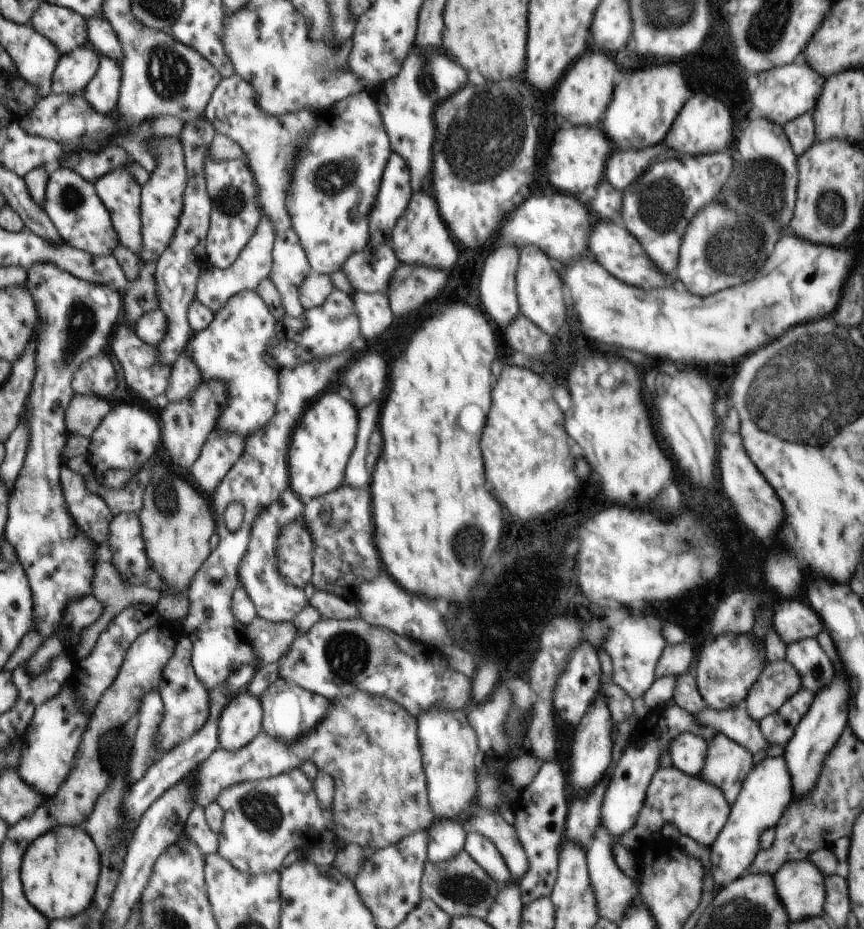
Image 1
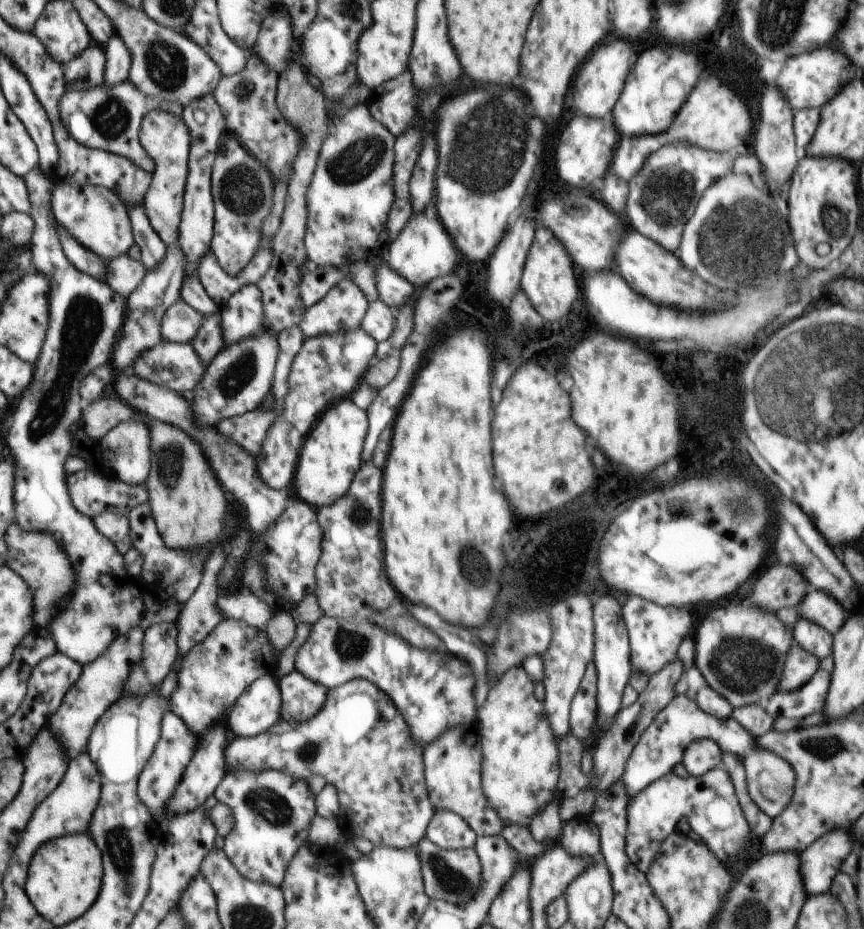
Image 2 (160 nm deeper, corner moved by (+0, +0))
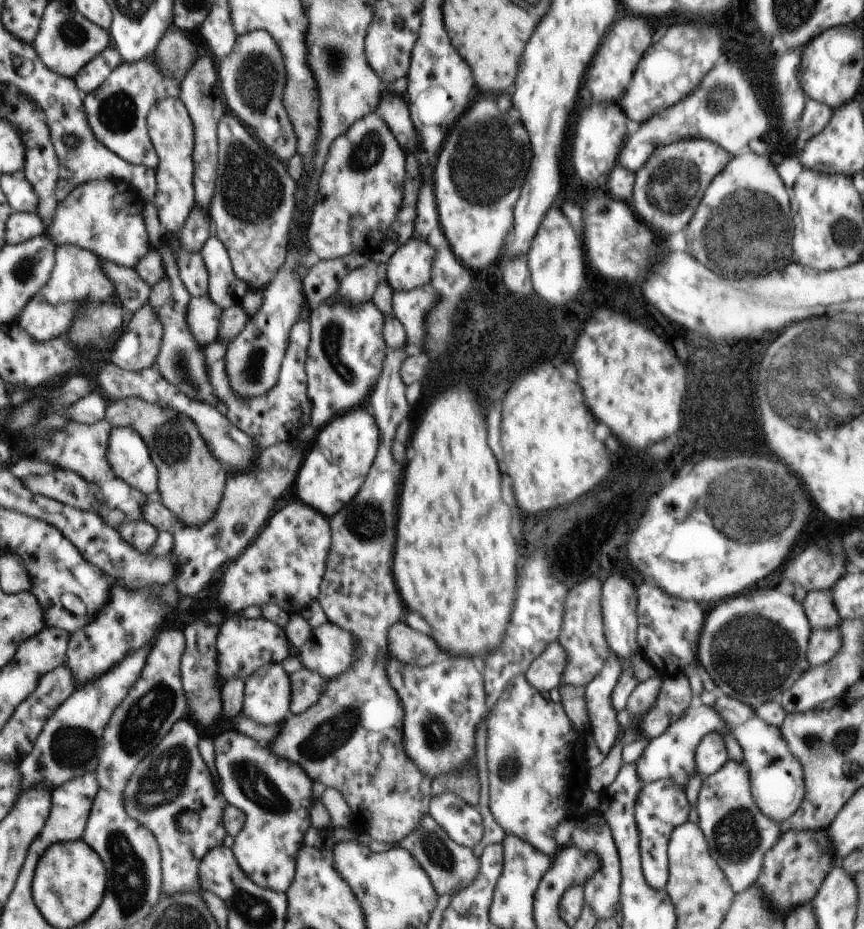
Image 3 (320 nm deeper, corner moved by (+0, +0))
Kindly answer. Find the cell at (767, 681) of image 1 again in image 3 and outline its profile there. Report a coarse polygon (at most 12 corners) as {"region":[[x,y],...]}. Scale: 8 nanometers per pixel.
{"region":[[840,626],[814,629],[810,667],[828,662],[842,646]]}

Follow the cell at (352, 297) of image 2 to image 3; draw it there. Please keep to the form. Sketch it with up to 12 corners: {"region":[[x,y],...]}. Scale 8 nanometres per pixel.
{"region":[[370,261],[346,274],[339,297],[351,305],[370,301],[381,278]]}

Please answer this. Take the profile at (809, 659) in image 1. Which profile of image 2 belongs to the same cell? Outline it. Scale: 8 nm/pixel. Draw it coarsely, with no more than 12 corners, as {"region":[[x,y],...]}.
{"region":[[800,618],[794,626],[795,642],[816,658],[826,658],[832,634],[816,622]]}

